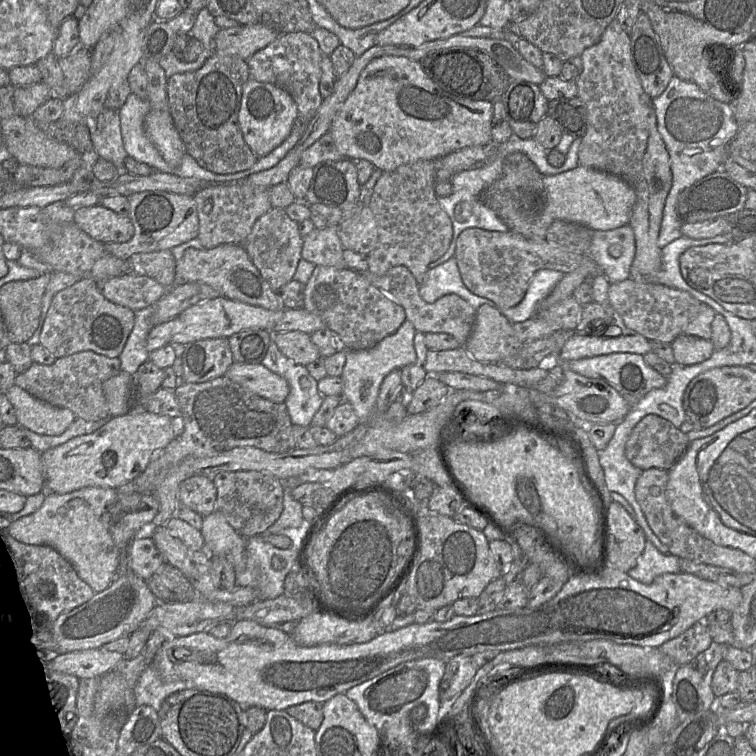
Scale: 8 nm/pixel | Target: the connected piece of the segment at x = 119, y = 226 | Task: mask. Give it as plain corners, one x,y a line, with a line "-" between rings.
101,204
75,209
73,222
103,244
126,243
135,233
129,216
122,216

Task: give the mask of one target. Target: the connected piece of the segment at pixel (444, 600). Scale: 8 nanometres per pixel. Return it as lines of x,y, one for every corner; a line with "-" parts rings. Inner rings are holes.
425,509
418,520
421,552
406,581
406,593
416,599
417,609
437,611
461,598
478,598
491,581
502,576
483,531

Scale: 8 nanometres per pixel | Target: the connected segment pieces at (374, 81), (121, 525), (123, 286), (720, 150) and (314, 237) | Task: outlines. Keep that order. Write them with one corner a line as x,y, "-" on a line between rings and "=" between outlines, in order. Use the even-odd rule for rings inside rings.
385,55
370,61
361,71
356,87
335,116
329,132
340,154
352,161
366,159
381,171
420,160
436,160
471,146
493,143
493,102
458,97
440,89
424,72
419,61
=
87,487
66,494
48,493
42,506
36,512
23,517
3,533
20,545
54,548
72,565
78,577
97,594
107,589
118,575
119,557
122,550
129,547
136,536
148,533
148,527
152,527
152,521
158,511
159,502
152,494
127,495
113,488
=
140,272
97,282
97,288
107,300
133,311
155,304
169,289
=
673,76
666,89
652,99
657,129
670,158
672,186
665,200
658,235
662,249
682,236
683,223
677,215
678,195
687,187
722,168
727,145
736,135
738,123
734,118
733,102
723,103
701,90
696,84
=
338,227
315,228
303,237
302,258
316,266
346,268

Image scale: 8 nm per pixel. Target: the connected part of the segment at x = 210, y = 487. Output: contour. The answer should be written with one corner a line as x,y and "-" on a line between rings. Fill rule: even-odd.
193,476
180,484
178,499
179,505
205,517
216,510
217,490
211,477

